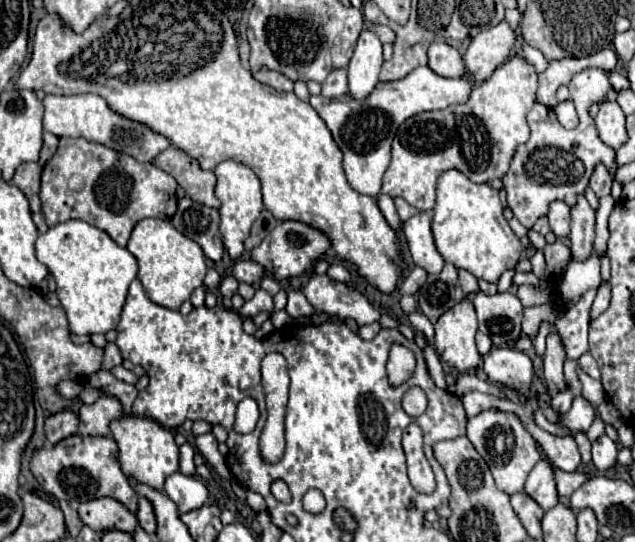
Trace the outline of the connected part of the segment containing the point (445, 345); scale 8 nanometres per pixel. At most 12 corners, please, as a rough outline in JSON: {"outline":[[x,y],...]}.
{"outline":[[462,298],[434,324],[436,352],[458,372],[478,366],[476,310]]}

